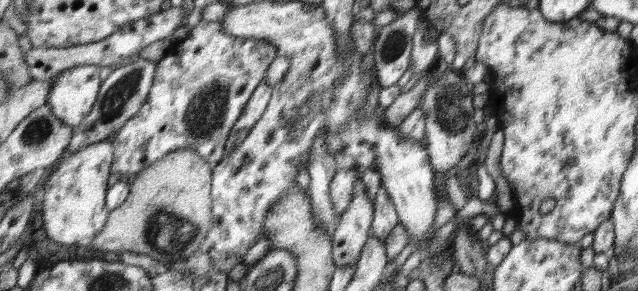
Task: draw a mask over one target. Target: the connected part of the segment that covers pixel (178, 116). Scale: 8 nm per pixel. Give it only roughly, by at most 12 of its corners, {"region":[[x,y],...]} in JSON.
{"region":[[201,20],[156,65],[112,171],[217,164],[278,51]]}

